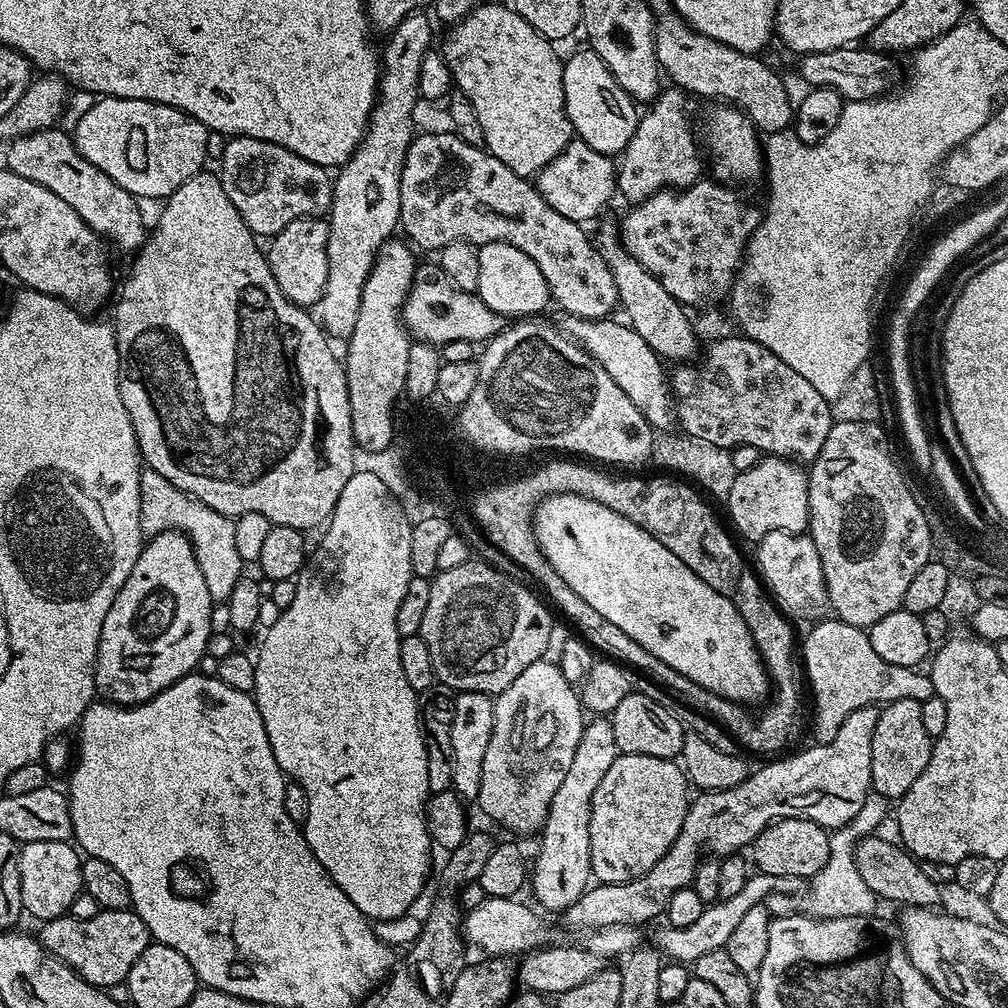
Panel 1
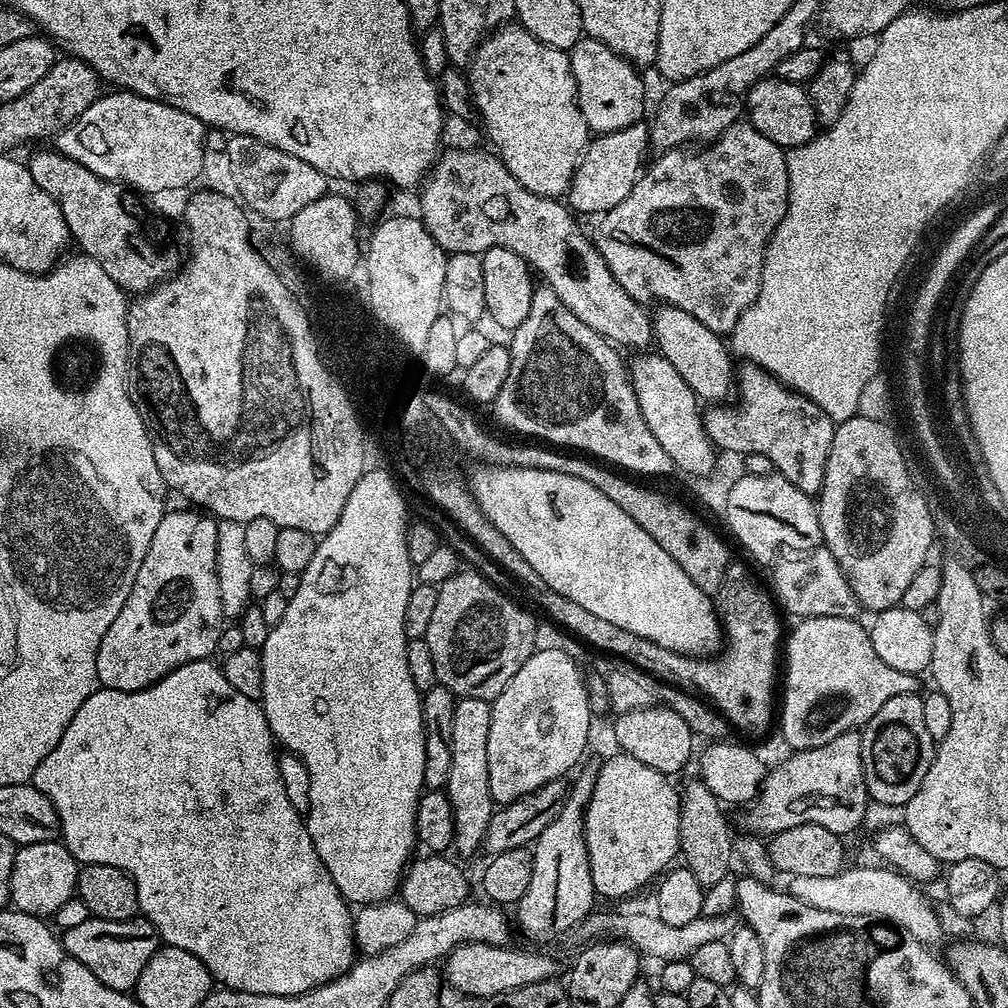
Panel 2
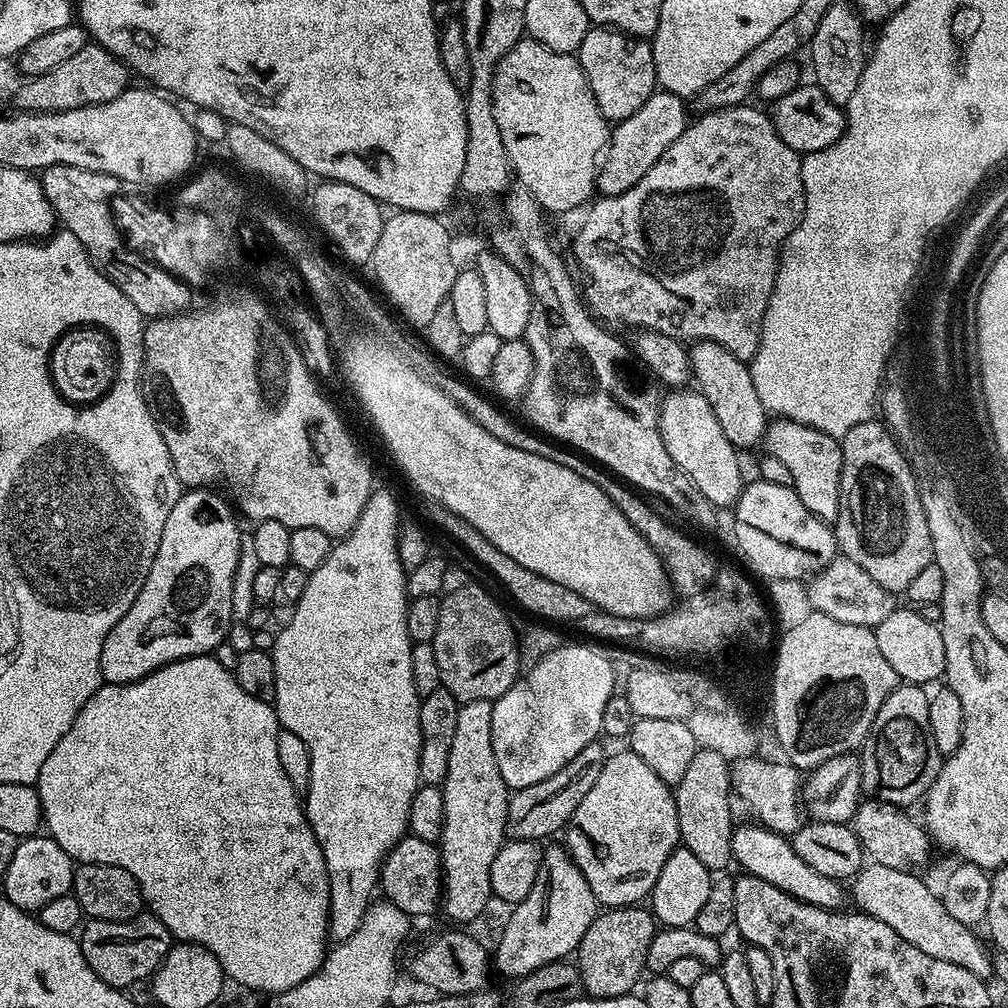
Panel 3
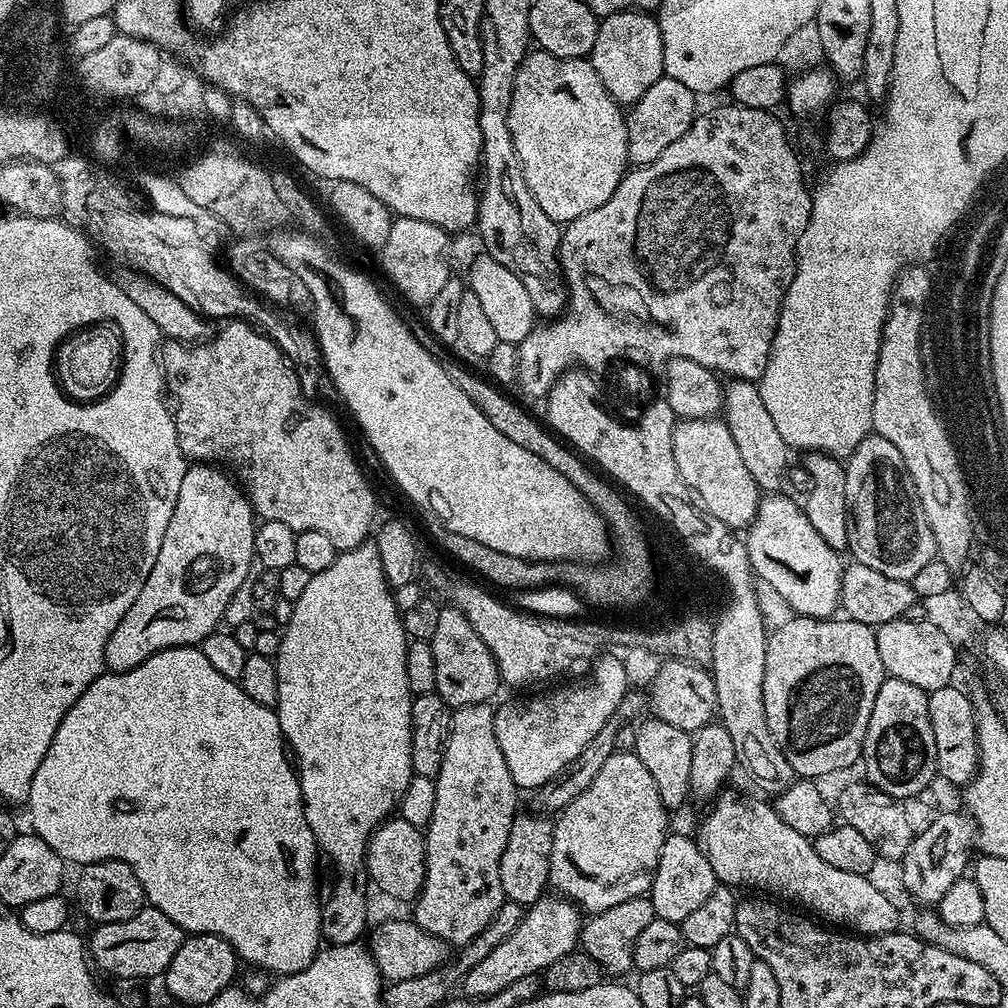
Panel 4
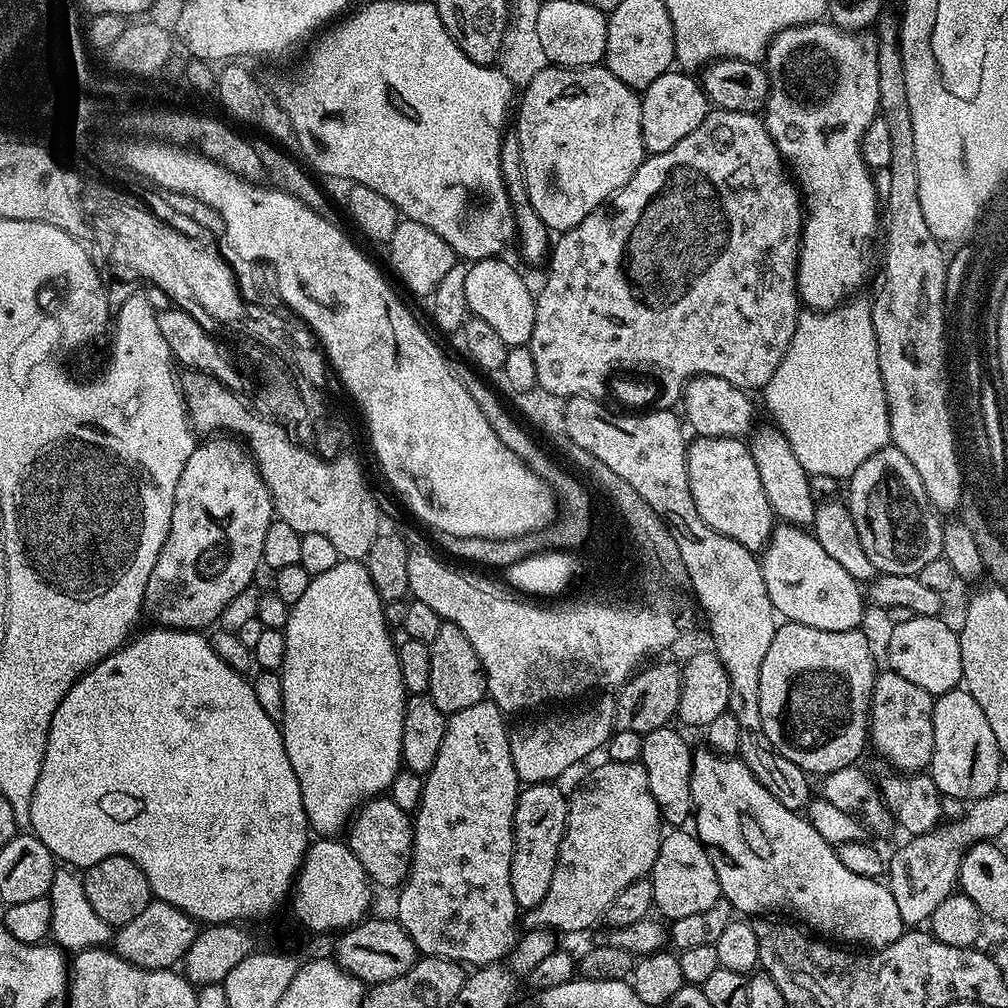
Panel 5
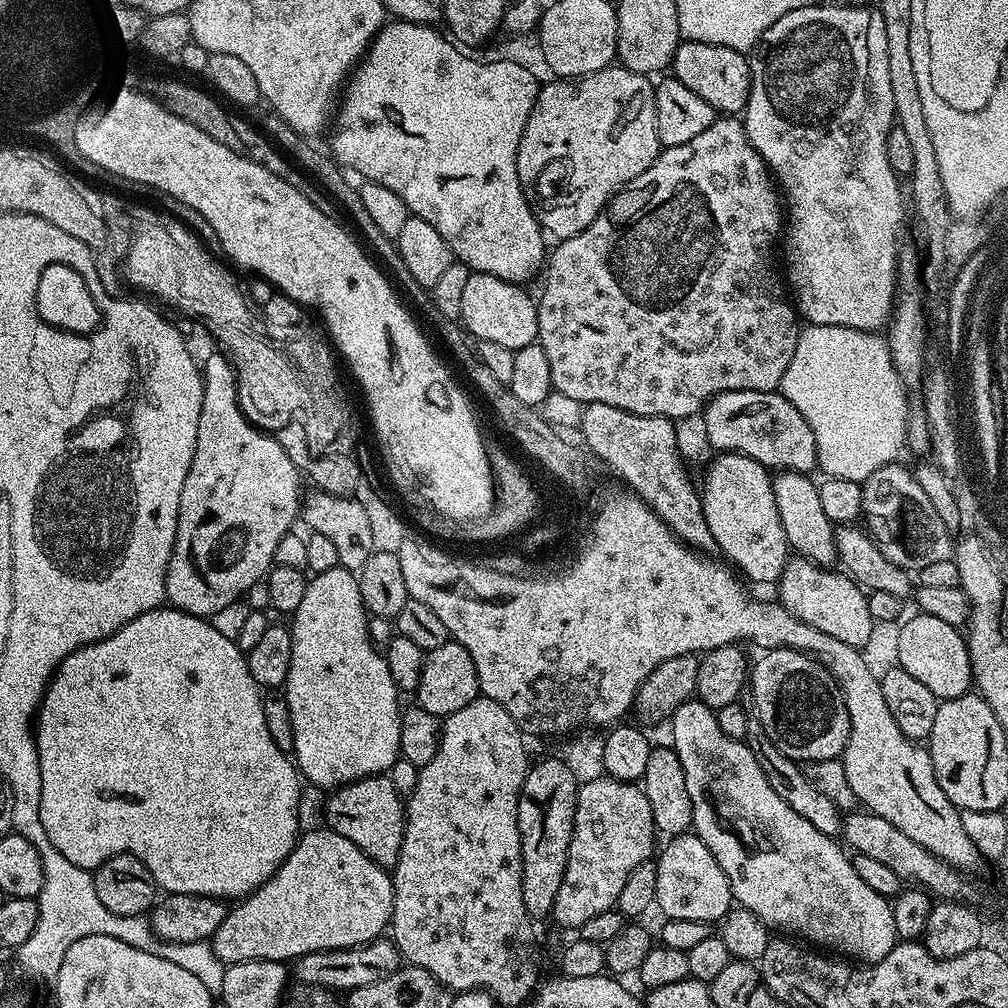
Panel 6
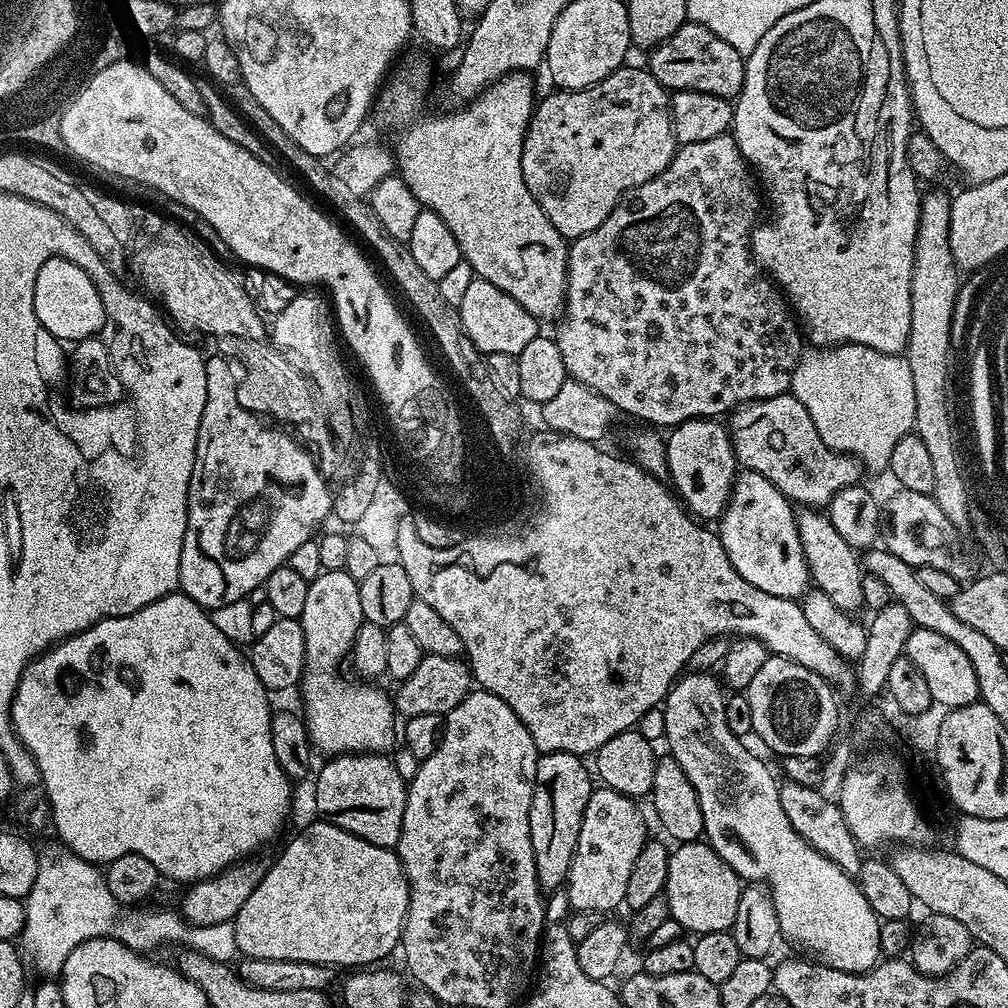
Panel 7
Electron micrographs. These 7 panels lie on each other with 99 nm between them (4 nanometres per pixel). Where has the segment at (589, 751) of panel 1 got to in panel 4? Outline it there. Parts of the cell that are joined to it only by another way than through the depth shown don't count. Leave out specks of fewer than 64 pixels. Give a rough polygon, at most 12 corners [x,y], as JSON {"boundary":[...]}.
{"boundary":[[545,894],[465,974],[463,995],[498,994],[577,951],[582,912]]}

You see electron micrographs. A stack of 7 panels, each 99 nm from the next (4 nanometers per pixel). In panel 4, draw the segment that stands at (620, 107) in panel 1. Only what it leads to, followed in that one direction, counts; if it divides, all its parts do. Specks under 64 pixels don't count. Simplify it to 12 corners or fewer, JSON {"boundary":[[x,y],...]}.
{"boundary":[[600,20],[590,59],[617,104],[664,75],[660,22]]}

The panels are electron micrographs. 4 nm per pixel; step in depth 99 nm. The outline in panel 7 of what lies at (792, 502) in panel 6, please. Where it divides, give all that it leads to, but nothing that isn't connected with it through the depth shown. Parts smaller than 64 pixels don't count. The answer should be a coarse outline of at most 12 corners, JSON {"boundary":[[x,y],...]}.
{"boundary":[[797,511],[811,583],[864,608],[862,560],[823,511]]}

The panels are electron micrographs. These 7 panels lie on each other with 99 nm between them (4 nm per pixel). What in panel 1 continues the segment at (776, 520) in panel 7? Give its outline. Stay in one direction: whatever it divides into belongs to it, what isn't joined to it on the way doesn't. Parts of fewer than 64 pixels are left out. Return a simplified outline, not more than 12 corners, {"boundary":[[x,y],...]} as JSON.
{"boundary":[[565,315],[564,335],[626,390],[653,429],[671,429],[661,357],[616,318]]}

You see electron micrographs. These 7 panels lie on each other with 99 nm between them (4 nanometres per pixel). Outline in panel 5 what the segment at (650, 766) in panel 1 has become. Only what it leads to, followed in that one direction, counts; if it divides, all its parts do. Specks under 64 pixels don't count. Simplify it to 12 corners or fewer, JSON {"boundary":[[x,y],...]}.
{"boundary":[[639,762],[571,793],[523,931],[584,932],[651,873],[662,821]]}

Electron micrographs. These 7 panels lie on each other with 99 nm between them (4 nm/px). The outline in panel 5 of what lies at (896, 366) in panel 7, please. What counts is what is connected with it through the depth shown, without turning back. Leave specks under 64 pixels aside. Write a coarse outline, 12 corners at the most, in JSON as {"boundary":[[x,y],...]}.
{"boundary":[[872,305],[801,311],[762,389],[809,477],[889,447]]}

